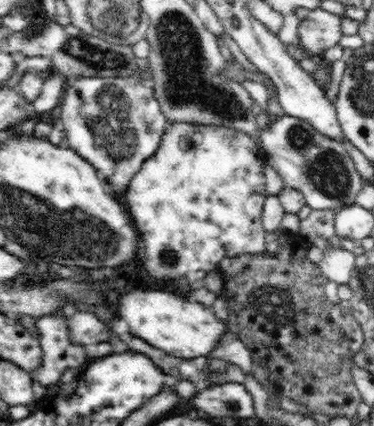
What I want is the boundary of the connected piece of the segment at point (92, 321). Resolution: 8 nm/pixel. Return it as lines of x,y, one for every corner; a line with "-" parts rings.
77,311
67,318
67,324
70,341
79,346
107,342
110,340
109,336
113,334
112,328
107,328
105,322
93,313

